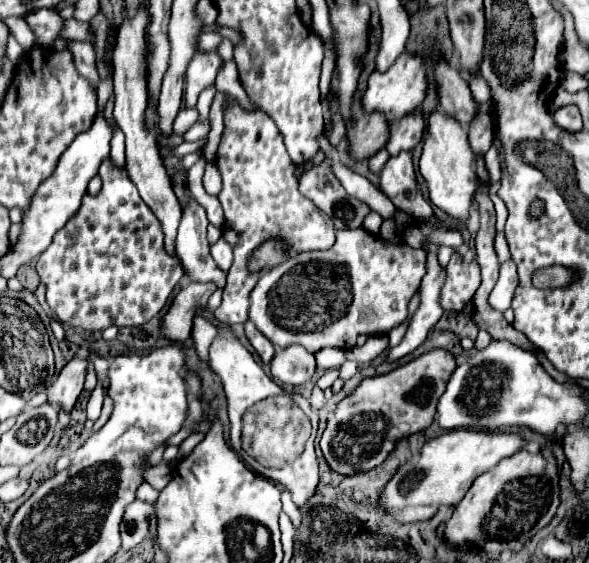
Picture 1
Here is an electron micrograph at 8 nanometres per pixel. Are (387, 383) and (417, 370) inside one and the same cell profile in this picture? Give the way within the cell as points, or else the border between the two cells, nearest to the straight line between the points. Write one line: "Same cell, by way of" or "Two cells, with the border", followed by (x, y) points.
Same cell, by way of (405, 387)

